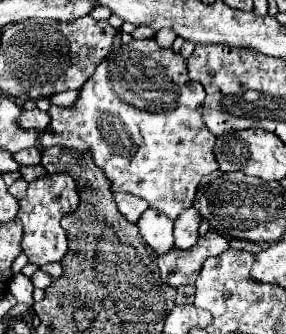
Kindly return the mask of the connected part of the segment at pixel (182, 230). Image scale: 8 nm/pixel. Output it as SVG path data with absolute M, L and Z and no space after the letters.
M189 207L187 211L181 211L181 215L175 219L175 247L189 249L199 239L199 223L201 215L195 211L195 207Z

